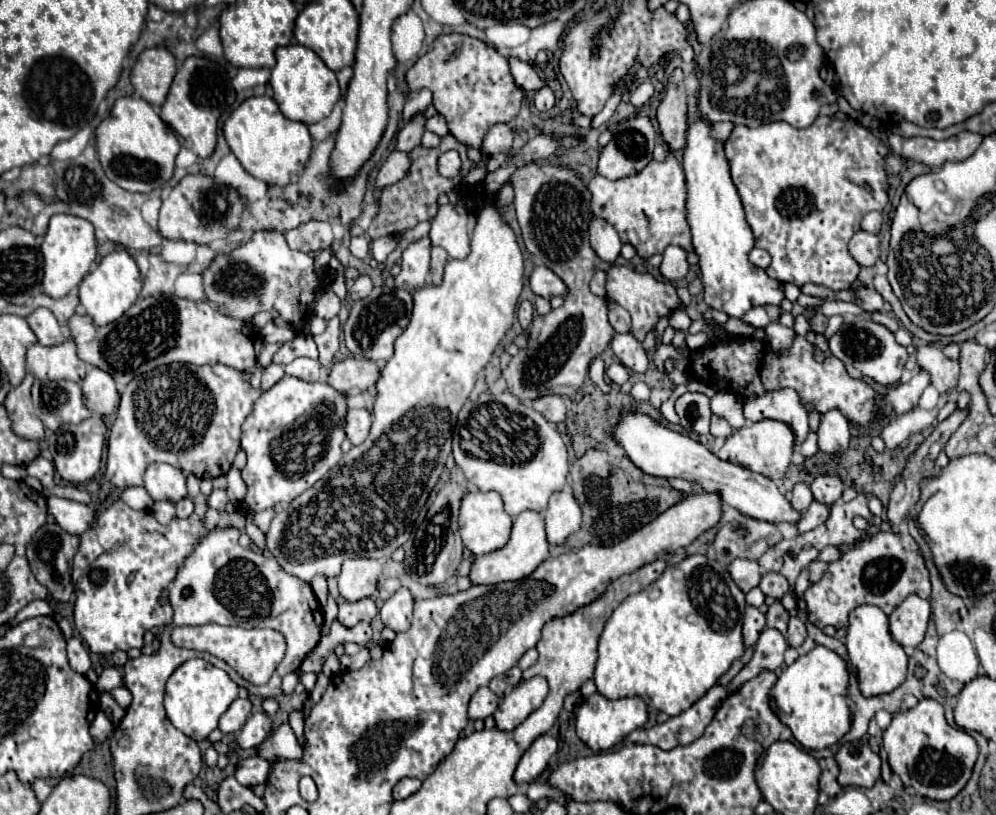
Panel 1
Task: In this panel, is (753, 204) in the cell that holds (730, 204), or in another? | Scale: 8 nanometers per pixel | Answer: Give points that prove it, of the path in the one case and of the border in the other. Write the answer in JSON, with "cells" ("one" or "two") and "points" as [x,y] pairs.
{"cells":"two","points":[[724,143],[725,157],[729,164],[732,182],[740,195],[746,220],[754,233],[755,247]]}

